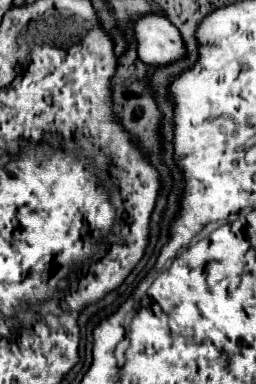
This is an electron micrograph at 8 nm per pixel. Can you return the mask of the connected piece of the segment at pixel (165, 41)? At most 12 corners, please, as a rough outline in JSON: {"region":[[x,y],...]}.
{"region":[[164,16],[134,24],[138,56],[148,66],[186,58],[180,30]]}

